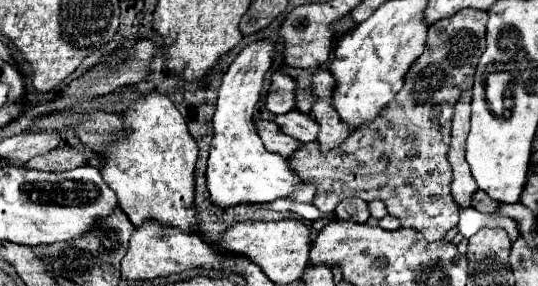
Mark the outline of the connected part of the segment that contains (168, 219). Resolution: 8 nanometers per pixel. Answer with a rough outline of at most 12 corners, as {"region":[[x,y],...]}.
{"region":[[168,97],[122,119],[100,169],[136,227],[202,235],[198,145]]}

